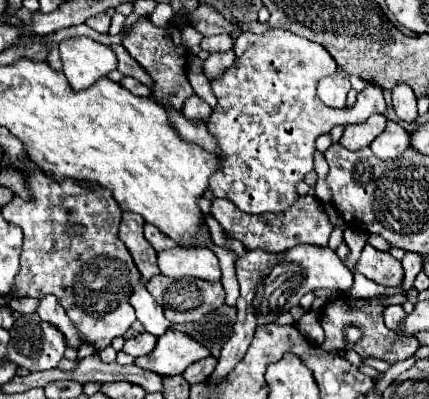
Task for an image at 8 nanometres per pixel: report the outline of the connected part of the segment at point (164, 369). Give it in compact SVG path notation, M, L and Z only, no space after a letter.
M167 331L157 339L157 345L149 355L135 359L135 365L155 371L161 377L173 377L205 357L209 357L209 351L205 351L203 345L181 331Z

